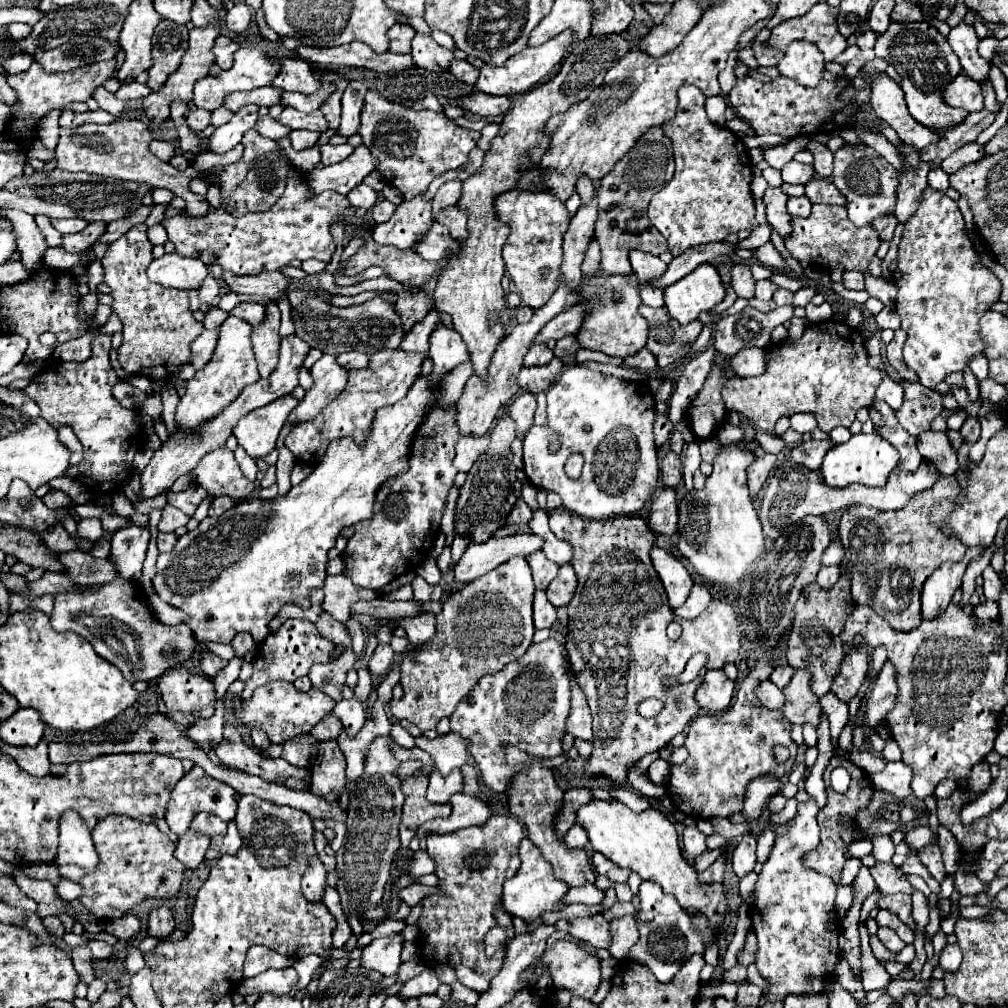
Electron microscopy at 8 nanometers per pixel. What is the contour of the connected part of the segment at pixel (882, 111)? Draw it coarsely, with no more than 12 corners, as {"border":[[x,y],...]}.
{"border":[[873,78],[871,106],[907,146],[923,150],[945,134],[911,118],[899,84]]}

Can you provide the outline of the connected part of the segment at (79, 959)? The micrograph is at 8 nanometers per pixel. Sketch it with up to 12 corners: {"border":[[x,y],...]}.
{"border":[[76,947],[71,957],[80,979],[95,979],[90,963],[91,950]]}

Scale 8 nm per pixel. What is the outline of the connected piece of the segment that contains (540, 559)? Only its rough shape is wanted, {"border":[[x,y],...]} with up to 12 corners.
{"border":[[543,552],[527,556],[533,580],[547,590],[559,566]]}

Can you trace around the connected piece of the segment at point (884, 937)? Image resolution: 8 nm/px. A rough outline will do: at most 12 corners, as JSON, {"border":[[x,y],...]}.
{"border":[[879,928],[877,938],[891,950],[901,952],[905,942],[895,930]]}

